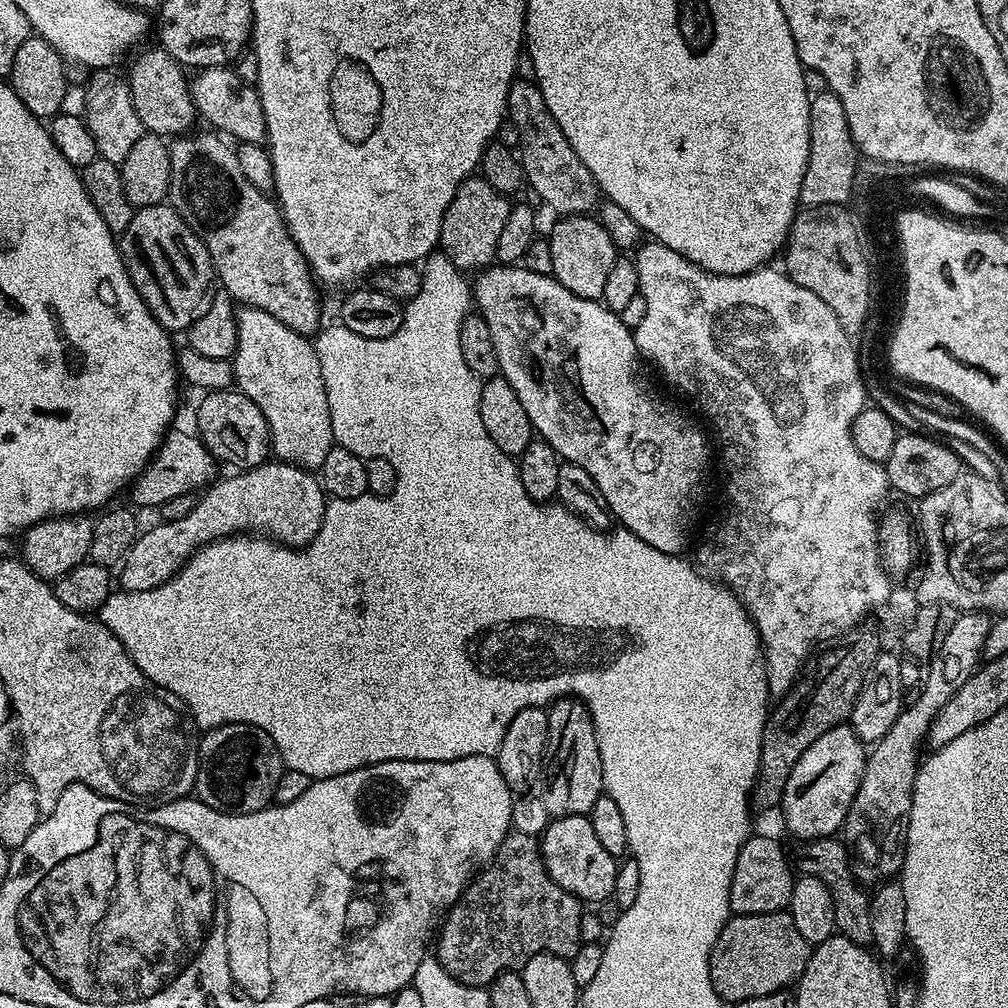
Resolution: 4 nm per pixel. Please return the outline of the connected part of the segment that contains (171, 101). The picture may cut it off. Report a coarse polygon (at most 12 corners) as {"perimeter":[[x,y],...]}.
{"perimeter":[[163,47],[142,53],[126,83],[154,136],[198,120],[190,76]]}

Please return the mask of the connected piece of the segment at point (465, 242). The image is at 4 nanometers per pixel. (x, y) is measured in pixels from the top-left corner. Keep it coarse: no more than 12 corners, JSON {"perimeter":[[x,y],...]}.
{"perimeter":[[461,184],[440,227],[455,268],[493,263],[509,197]]}

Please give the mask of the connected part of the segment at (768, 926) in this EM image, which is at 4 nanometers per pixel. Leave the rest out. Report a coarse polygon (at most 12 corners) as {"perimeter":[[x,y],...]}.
{"perimeter":[[787,911],[733,915],[710,954],[721,1000],[783,992],[810,945]]}

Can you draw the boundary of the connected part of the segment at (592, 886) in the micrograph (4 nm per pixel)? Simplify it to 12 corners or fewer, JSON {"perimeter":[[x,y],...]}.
{"perimeter":[[587,815],[558,816],[539,837],[554,882],[577,900],[616,888],[617,857]]}

